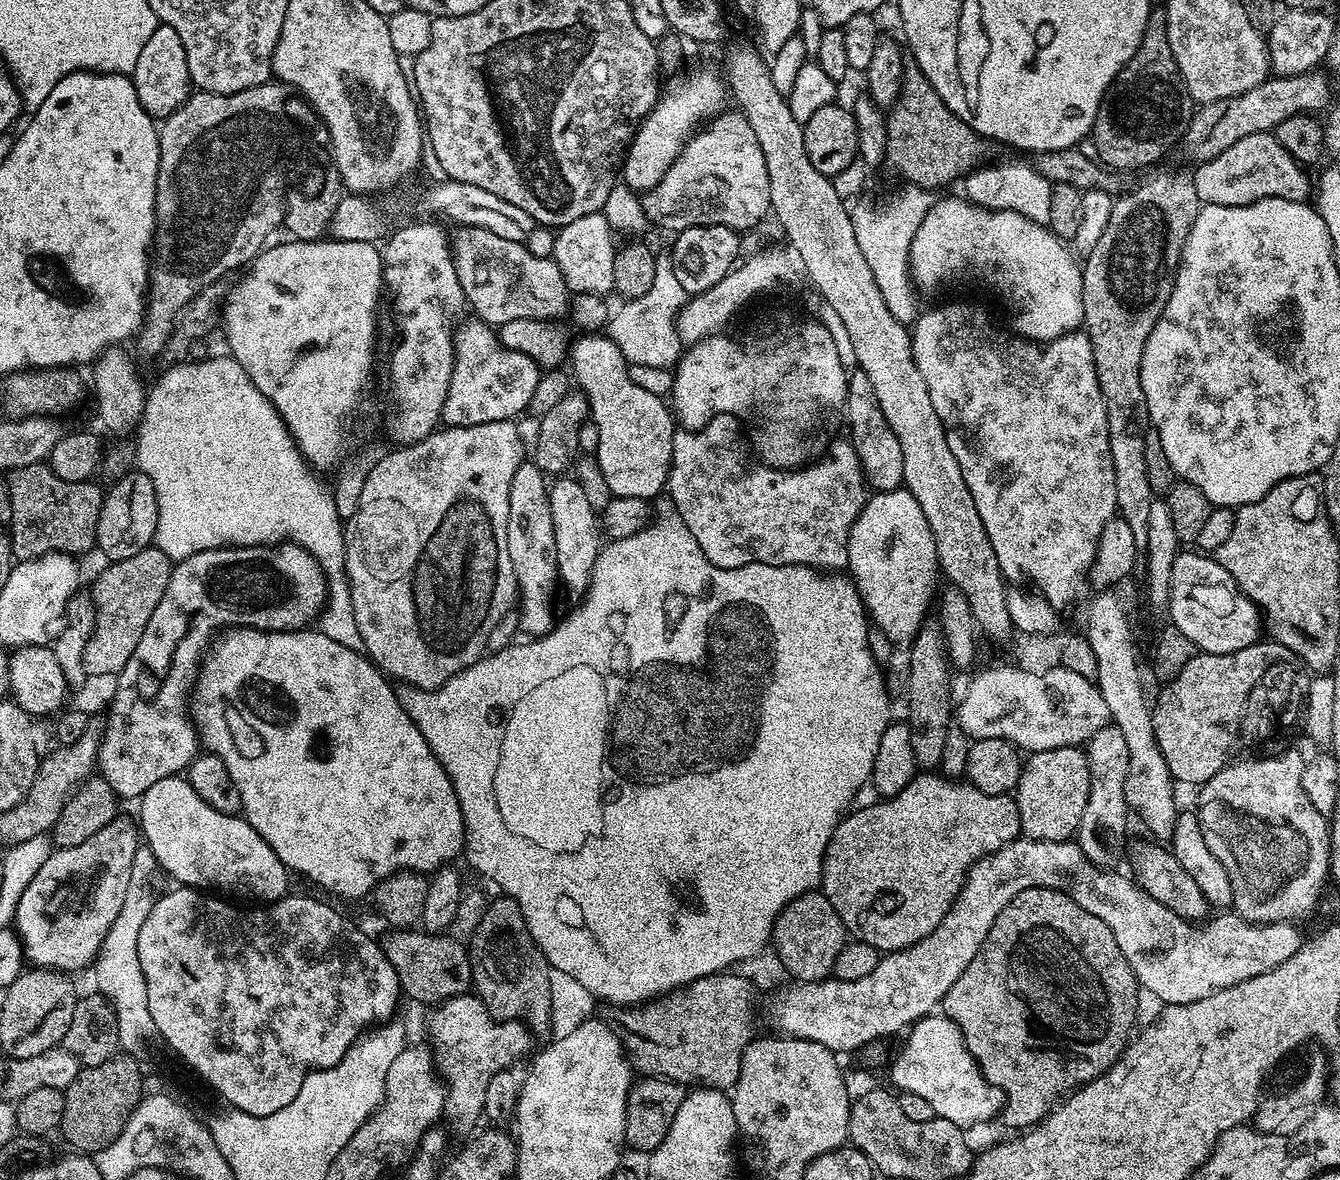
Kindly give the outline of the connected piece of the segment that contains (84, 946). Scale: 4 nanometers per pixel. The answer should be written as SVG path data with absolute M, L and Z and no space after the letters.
M117 818L112 820L94 838L78 842L78 846L52 850L33 881L22 891L14 921L14 931L24 945L24 955L29 965L37 969L73 974L91 965L100 953L102 942L126 902L126 886L130 886L130 870L134 866L134 854L142 846L142 833L137 821Z

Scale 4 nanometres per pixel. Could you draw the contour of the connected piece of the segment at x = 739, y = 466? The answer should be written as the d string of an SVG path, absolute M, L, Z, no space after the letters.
M715 416L710 422L706 422L706 426L695 430L678 430L674 434L674 450L672 451L672 465L668 471L666 496L672 499L670 501L671 507L682 518L682 522L686 522L686 530L690 530L690 534L694 534L694 542L698 542L698 546L702 546L702 554L706 554L709 562L719 568L737 568L747 564L797 564L817 570L847 569L850 530L854 526L858 514L863 510L864 501L868 499L869 495L870 489L865 481L860 459L854 446L847 439L833 439L819 458L789 470L769 468L767 464L761 464L759 459L753 458L742 439L741 421L737 420L735 416Z

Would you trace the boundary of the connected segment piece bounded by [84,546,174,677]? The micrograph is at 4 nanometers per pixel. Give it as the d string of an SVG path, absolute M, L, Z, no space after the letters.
M150 547L134 554L134 558L113 560L100 572L100 577L92 584L90 595L92 605L96 608L94 630L84 647L84 670L89 677L115 677L130 662L130 654L134 654L134 646L142 642L142 634L146 630L146 622L150 622L150 614L154 614L154 606L162 602L162 594L166 594L166 582L170 582L174 562L158 547Z

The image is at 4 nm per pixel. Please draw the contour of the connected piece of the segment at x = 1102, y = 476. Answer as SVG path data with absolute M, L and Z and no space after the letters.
M940 304L937 308L930 309L929 312L921 311L917 315L914 323L911 325L910 335L912 338L912 357L918 366L918 370L922 370L922 378L926 378L926 390L930 390L930 402L934 402L934 410L938 410L938 418L946 430L946 442L950 442L950 450L954 450L954 458L958 458L958 466L962 466L962 478L966 478L966 486L974 498L974 506L978 506L978 518L982 518L982 526L986 526L986 534L990 538L990 546L994 546L994 554L998 558L998 566L1000 571L1004 573L1005 581L1012 582L1012 580L1028 579L1034 586L1032 588L1039 590L1043 597L1053 606L1070 603L1076 596L1076 588L1072 584L1078 583L1084 575L1089 575L1092 563L1096 557L1102 530L1117 515L1116 491L1114 490L1114 458L1110 458L1110 434L1106 426L1106 402L1102 398L1102 390L1098 384L1098 374L1094 366L1094 350L1087 332L1077 330L1066 334L1062 338L1054 338L1043 344L1035 340L1026 340L1022 336L1017 336L1011 330L1003 332L976 304Z

